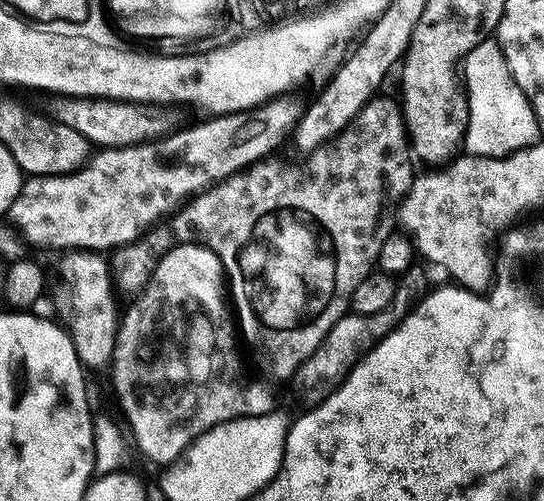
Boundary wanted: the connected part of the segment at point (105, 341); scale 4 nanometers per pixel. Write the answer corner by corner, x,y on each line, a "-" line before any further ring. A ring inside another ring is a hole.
95,252
70,253
65,264
67,302
71,308
72,324
69,333
75,351
84,367
106,367
113,356
115,333
119,331
120,319
115,318
116,291
111,281
111,268
106,257

